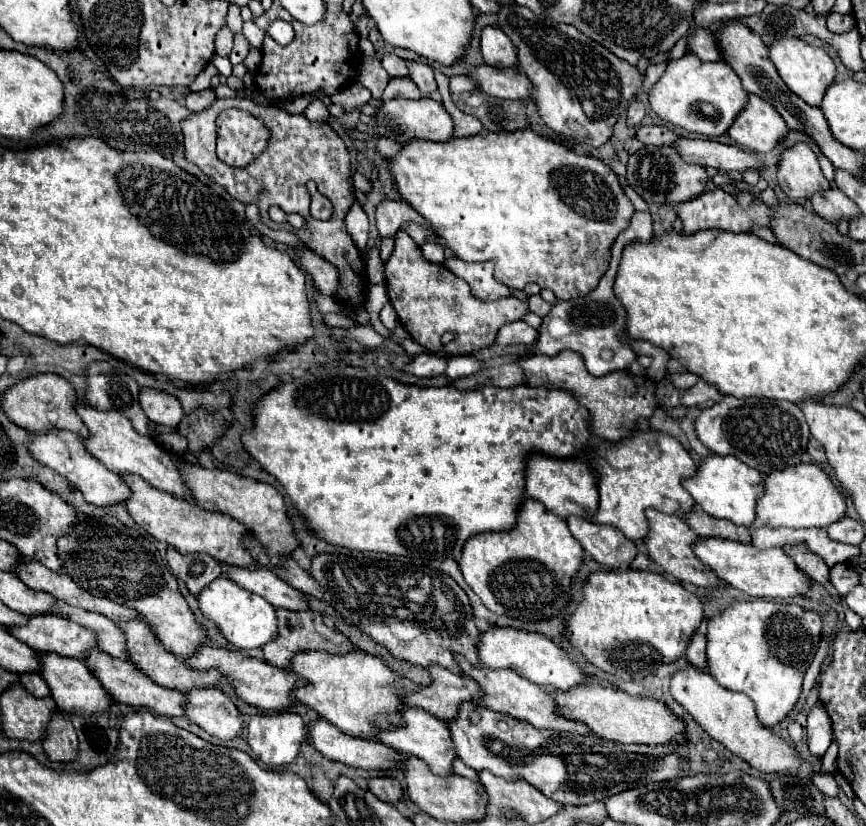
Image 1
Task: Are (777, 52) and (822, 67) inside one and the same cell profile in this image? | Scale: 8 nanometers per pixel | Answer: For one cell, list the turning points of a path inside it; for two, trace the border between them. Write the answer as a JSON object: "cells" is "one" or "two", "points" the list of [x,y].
{"cells":"one","points":[[799,69],[813,66],[815,61],[821,65]]}

